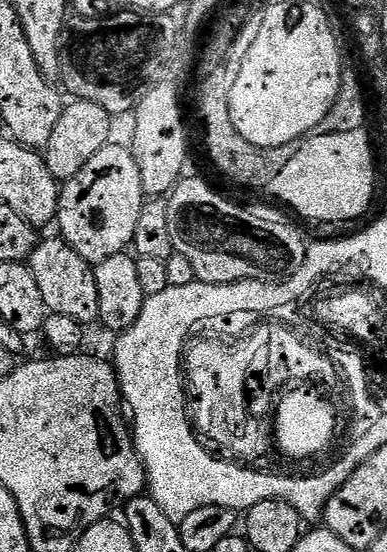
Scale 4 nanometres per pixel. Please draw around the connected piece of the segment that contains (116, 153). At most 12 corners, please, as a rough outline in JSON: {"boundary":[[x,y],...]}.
{"boundary":[[102,147],[59,192],[58,234],[89,264],[135,242],[141,169]]}

